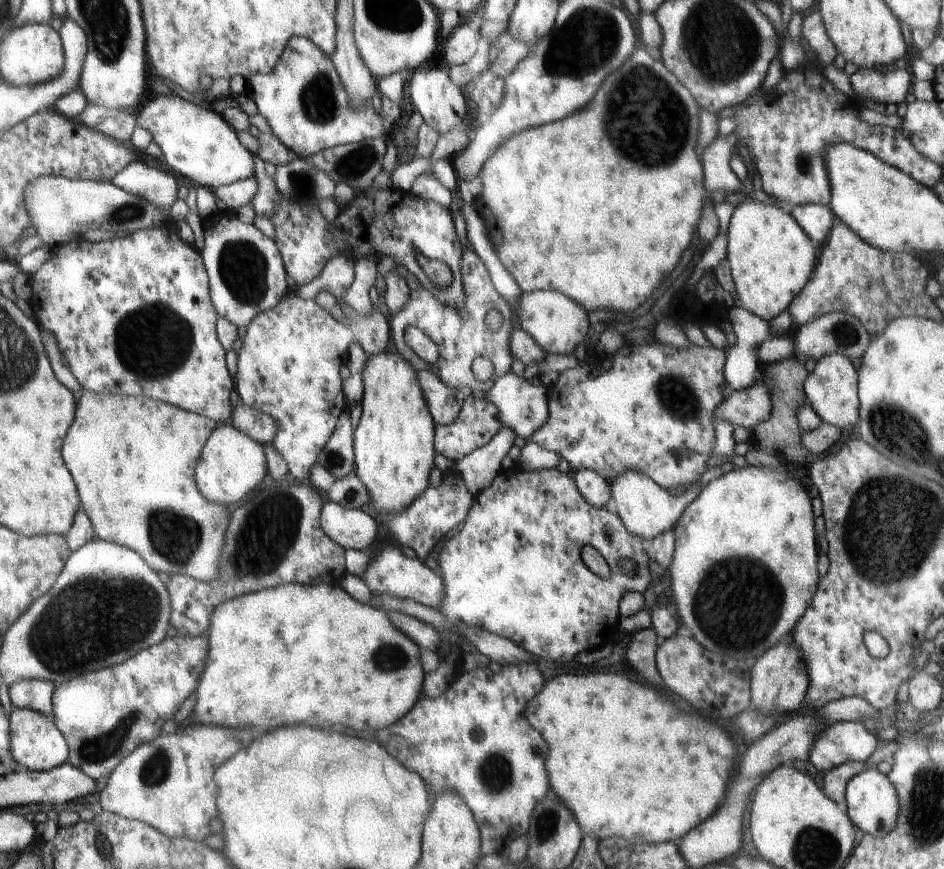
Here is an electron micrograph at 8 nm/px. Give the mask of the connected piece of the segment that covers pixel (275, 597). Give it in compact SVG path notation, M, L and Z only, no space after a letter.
M283 584L271 589L264 589L258 592L250 592L240 598L218 605L211 616L209 626L209 659L205 662L204 670L199 678L199 685L196 689L197 699L193 722L190 724L230 727L233 729L247 729L260 735L267 733L282 724L314 724L320 726L320 722L328 722L332 726L356 726L356 728L368 728L370 730L382 730L388 727L390 722L396 723L412 710L417 703L420 688L422 688L422 668L416 660L418 648L406 640L406 636L396 630L388 616L380 612L368 603L360 603L348 595L339 585L301 585Z

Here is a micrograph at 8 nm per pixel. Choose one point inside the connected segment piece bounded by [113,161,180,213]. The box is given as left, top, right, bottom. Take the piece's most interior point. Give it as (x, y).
(162, 189)

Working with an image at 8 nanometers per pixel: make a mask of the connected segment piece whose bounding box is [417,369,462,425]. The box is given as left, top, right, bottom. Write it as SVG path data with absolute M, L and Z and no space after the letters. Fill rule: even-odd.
M424 369L417 374L429 411L439 425L451 425L456 422L461 412L461 406L455 398L455 391L445 385L441 377L430 369Z

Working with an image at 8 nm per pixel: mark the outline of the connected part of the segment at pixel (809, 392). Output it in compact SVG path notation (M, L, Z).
M825 356L815 364L814 370L805 380L807 402L824 423L834 425L844 433L845 428L858 424L858 408L861 408L861 404L858 404L856 382L859 382L859 376L856 376L856 370L847 356Z

